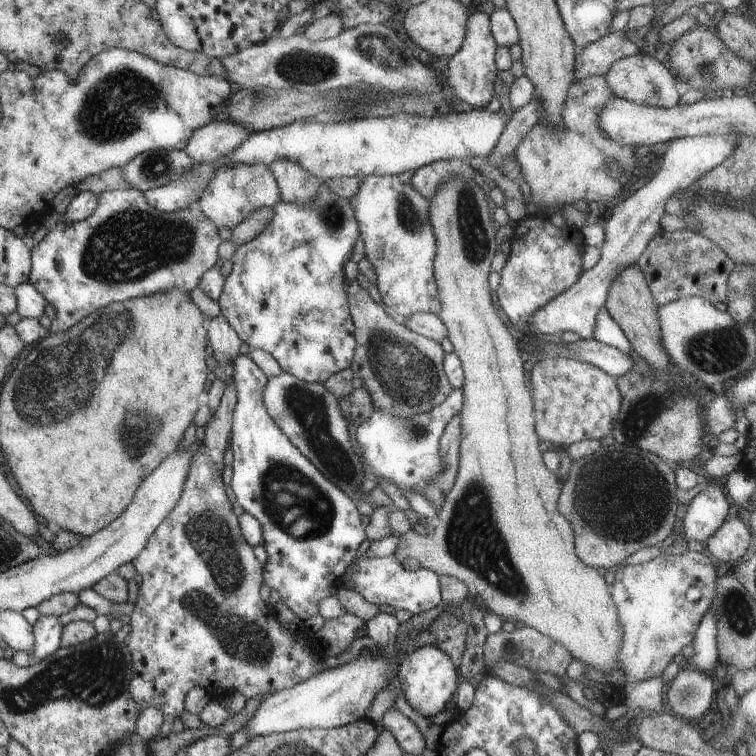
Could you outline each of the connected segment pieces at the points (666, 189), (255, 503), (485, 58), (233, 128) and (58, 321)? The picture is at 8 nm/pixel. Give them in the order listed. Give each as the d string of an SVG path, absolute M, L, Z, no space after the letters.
M701 135L683 137L670 141L666 152L661 156L661 167L647 180L644 186L633 194L624 193L603 224L604 241L599 247L600 257L590 270L584 270L579 278L564 291L561 291L543 306L534 310L526 320L528 330L534 337L537 334L561 334L571 330L581 338L592 338L596 323L596 312L604 306L607 291L613 277L627 265L633 264L651 237L659 230L659 218L665 210L663 206L672 195L681 194L706 172L722 163L735 152L736 138L739 135Z
M238 354L231 362L230 375L236 390L233 409L230 449L233 456L231 490L241 508L253 515L260 524L262 533L260 544L266 552L262 566L262 582L270 590L276 590L280 600L296 616L305 620L315 616L317 604L329 595L331 586L341 586L346 567L357 556L359 544L366 538L361 518L355 503L342 490L333 486L297 450L281 429L271 420L262 401L262 392L267 377L247 355Z
M475 11L466 20L465 36L459 50L448 60L447 72L444 73L445 88L454 99L466 102L473 108L483 108L494 97L496 66L494 54L496 44L490 31L490 16L485 11Z
M227 119L213 120L192 132L183 150L196 163L214 163L225 158L251 133Z
M137 189L103 191L97 195L97 198L97 206L87 218L74 223L56 223L51 230L47 231L47 234L45 234L42 240L30 246L30 273L28 283L55 309L55 318L50 320L49 332L51 333L67 330L67 328L78 323L83 317L109 303L118 303L129 300L129 298L149 296L154 292L163 292L173 287L189 292L198 285L201 275L217 262L217 246L221 244L222 240L217 235L217 227L200 210L185 207L184 209L170 213L162 213L151 208L151 205L147 204L147 201L144 199L142 192Z

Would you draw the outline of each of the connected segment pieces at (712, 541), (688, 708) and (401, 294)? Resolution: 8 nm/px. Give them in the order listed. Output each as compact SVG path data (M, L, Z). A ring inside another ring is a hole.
M733 514L706 540L705 551L716 562L740 561L750 541L750 530L741 514Z
M697 668L679 669L665 689L669 708L692 723L700 723L715 696L711 677Z
M369 174L362 177L359 188L348 198L358 224L358 238L364 244L364 257L375 271L375 286L381 304L387 305L397 319L406 319L413 313L433 313L440 309L436 295L436 284L432 262L436 251L434 234L428 219L428 200L413 190L411 183L404 182L397 175Z

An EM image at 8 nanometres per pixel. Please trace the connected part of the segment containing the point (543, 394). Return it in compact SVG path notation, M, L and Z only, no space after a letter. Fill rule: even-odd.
M542 357L529 372L529 388L532 396L534 429L538 439L553 447L567 447L583 439L598 440L611 434L620 407L620 392L616 378L605 374L596 366L563 357Z

